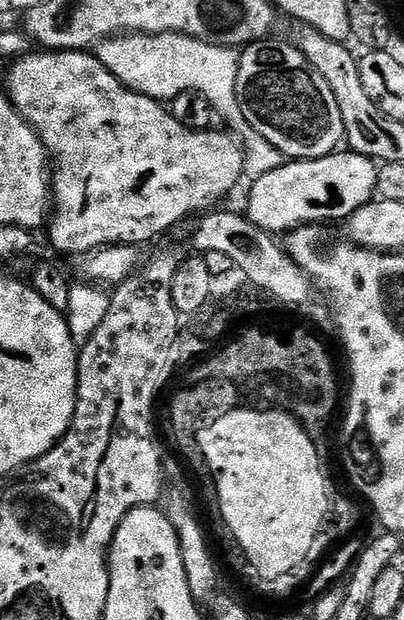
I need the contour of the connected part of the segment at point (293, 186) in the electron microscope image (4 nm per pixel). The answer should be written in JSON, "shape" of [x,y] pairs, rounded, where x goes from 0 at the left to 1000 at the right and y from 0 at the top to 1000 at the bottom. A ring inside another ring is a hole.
{"shape":[[[837,240],[787,256],[708,260],[691,273],[624,290],[611,345],[641,369],[713,376],[738,366],[804,363],[812,353],[861,355],[933,315],[933,271],[926,258],[861,240]]]}

